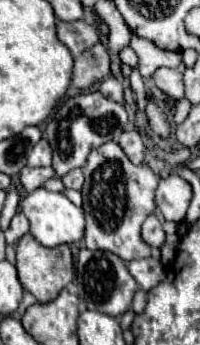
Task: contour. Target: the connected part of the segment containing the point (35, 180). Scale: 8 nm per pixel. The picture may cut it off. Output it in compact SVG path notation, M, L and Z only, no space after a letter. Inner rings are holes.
M26 166L22 172L20 172L20 182L22 186L26 188L26 192L32 192L36 188L40 188L46 180L50 180L54 176L54 168L52 166L40 166L40 168L30 168Z

